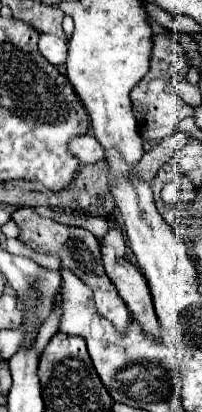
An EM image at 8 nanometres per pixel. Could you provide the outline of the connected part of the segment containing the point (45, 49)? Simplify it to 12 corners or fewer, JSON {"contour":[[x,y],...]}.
{"contour":[[41,35],[39,51],[53,63],[63,65],[69,43],[57,35]]}

